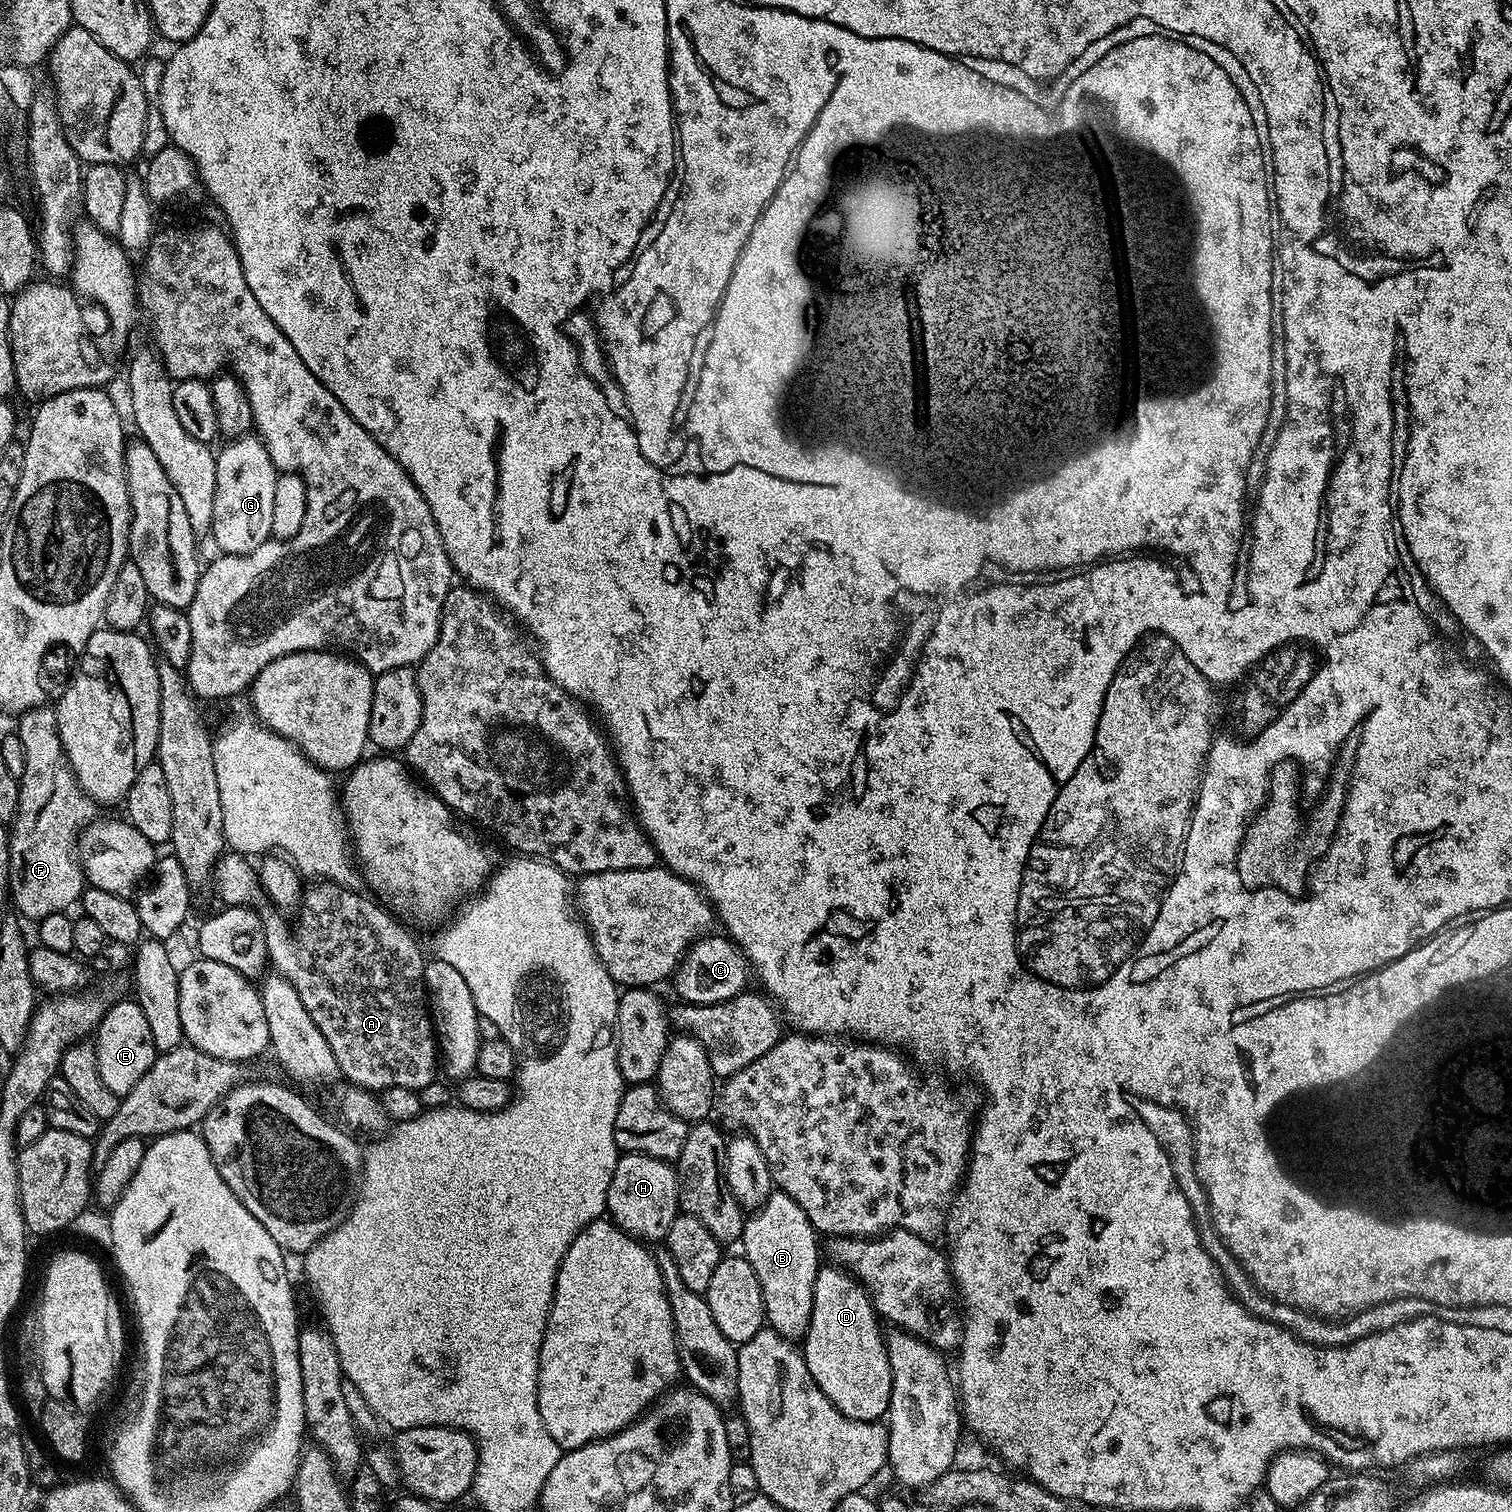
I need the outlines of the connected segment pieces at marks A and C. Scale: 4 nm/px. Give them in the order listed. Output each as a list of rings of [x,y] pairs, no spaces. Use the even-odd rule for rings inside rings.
[[[225,851],[212,866],[211,887],[216,887],[221,905],[259,910],[264,922],[269,965],[275,975],[286,978],[286,982],[298,990],[298,998],[302,998],[306,1014],[314,1018],[314,1026],[322,1030],[322,1038],[326,1038],[326,1042],[330,1042],[330,1050],[334,1050],[334,1062],[338,1062],[341,1077],[349,1085],[367,1088],[373,1094],[384,1092],[390,1086],[417,1090],[430,1087],[436,1072],[438,1076],[438,1045],[424,990],[426,956],[420,953],[411,934],[395,924],[383,907],[375,908],[370,901],[352,892],[351,887],[331,882],[316,882],[313,888],[303,889],[294,916],[296,925],[291,928],[277,909],[265,906],[260,873],[248,859],[247,855],[239,852]]]
[[[709,934],[688,947],[671,977],[679,999],[685,1004],[721,1004],[749,987],[750,965],[743,952],[727,935]]]

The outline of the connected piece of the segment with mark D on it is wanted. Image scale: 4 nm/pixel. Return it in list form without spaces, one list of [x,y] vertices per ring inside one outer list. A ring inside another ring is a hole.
[[[824,1266],[814,1282],[810,1326],[802,1341],[804,1361],[814,1382],[830,1402],[851,1420],[879,1421],[887,1413],[892,1393],[886,1336],[880,1333],[872,1300],[864,1285],[839,1266]]]

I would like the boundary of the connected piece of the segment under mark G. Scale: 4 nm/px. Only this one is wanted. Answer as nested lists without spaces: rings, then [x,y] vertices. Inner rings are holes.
[[[245,434],[242,436],[237,436],[235,438],[229,439],[227,441],[228,444],[224,449],[219,449],[216,452],[216,485],[214,486],[214,514],[212,515],[212,527],[210,529],[210,537],[212,536],[212,540],[217,544],[218,547],[221,548],[222,551],[225,552],[225,557],[235,558],[238,556],[250,556],[261,551],[260,548],[264,543],[269,543],[270,537],[272,535],[272,531],[270,530],[270,521],[272,521],[272,517],[274,515],[274,482],[277,478],[277,470],[274,466],[274,462],[270,458],[270,454],[266,450],[266,446],[263,442],[261,442],[259,436],[255,434]]]

